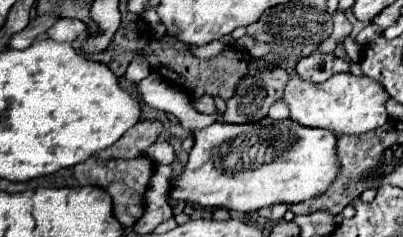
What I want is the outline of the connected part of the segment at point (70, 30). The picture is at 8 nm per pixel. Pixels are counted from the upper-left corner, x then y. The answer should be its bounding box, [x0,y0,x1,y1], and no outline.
[52,18,88,42]

